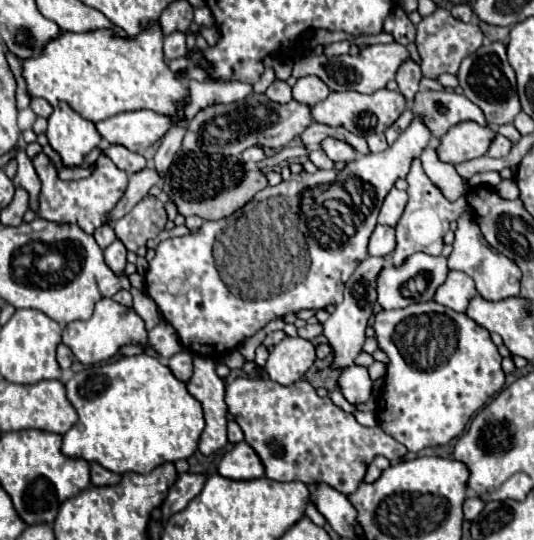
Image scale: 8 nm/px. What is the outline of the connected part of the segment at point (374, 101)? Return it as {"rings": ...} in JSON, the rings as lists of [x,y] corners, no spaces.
{"rings":[[[379,89],[375,93],[359,93],[359,91],[331,91],[327,99],[315,103],[311,107],[311,117],[317,123],[329,125],[329,127],[345,127],[347,131],[367,137],[371,133],[383,133],[387,127],[391,127],[399,115],[407,109],[407,101],[399,91]]]}

